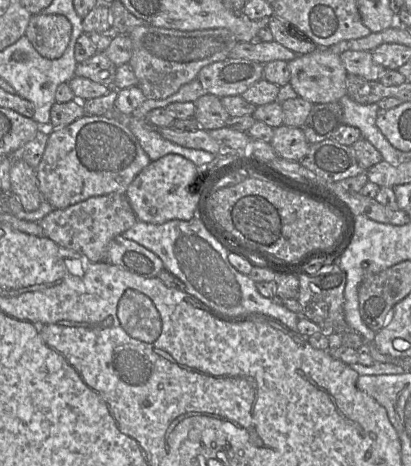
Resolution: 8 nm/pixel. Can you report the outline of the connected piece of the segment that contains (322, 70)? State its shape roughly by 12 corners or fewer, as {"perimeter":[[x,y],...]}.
{"perimeter":[[316,48],[287,64],[289,84],[313,105],[347,95],[339,54]]}

